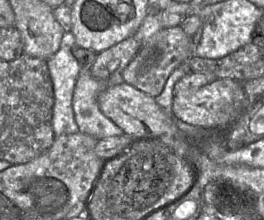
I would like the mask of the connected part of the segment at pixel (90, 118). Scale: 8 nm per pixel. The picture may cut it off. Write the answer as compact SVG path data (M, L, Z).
M83 68L76 81L72 107L74 118L81 133L97 139L122 136L124 131L109 119L99 108L98 97L108 85L122 83L121 75L114 75L108 81L95 78L89 68Z

